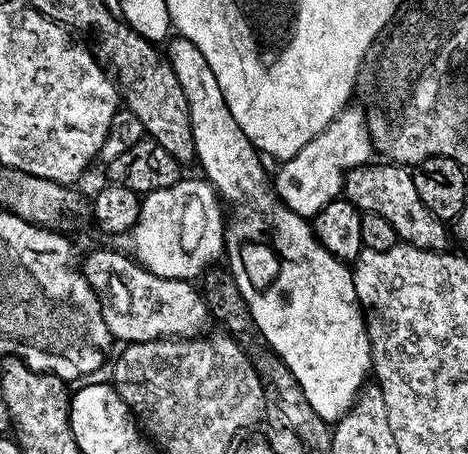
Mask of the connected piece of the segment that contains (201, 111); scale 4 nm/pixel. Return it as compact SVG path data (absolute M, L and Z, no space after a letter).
M176 36L167 46L166 57L174 68L174 76L178 76L178 84L188 105L196 149L195 161L200 162L204 169L203 177L214 187L226 206L228 201L229 210L227 206L224 226L224 254L228 258L226 269L237 282L260 338L294 374L294 379L298 380L314 412L322 421L334 424L349 410L372 374L372 345L368 339L364 311L356 300L351 269L339 262L316 239L313 223L298 216L298 212L294 212L276 194L270 185L270 174L264 171L260 163L261 155L246 132L238 128L238 120L230 116L226 96L222 96L222 88L218 88L218 80L214 80L214 71L210 64L206 64L206 56L198 52L198 44Z

